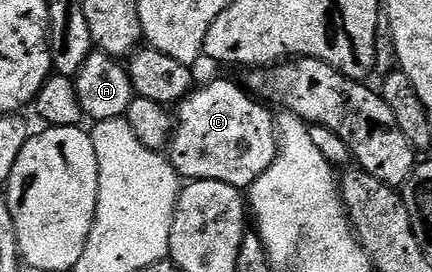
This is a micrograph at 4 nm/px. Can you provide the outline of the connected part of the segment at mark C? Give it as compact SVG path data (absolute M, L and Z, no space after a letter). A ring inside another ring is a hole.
M233 82L200 86L176 103L167 157L182 179L219 180L244 191L263 176L276 158L274 111Z

